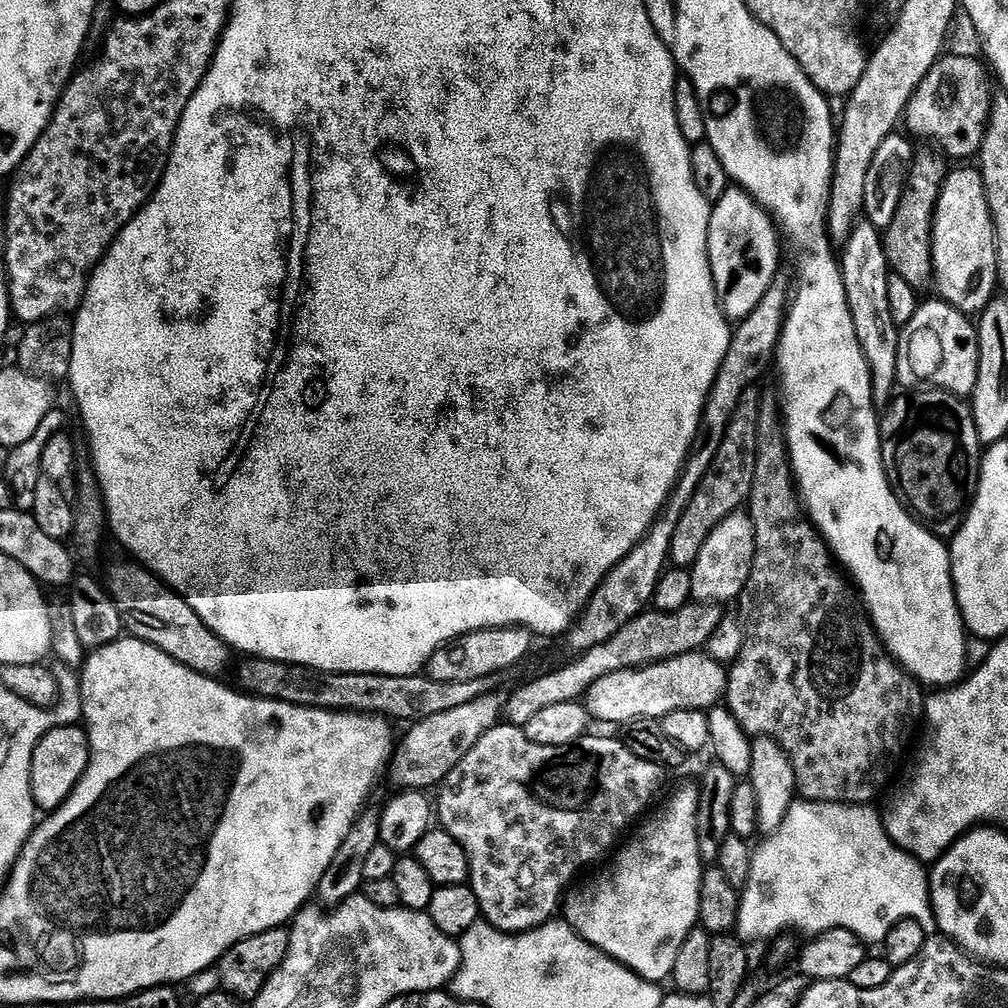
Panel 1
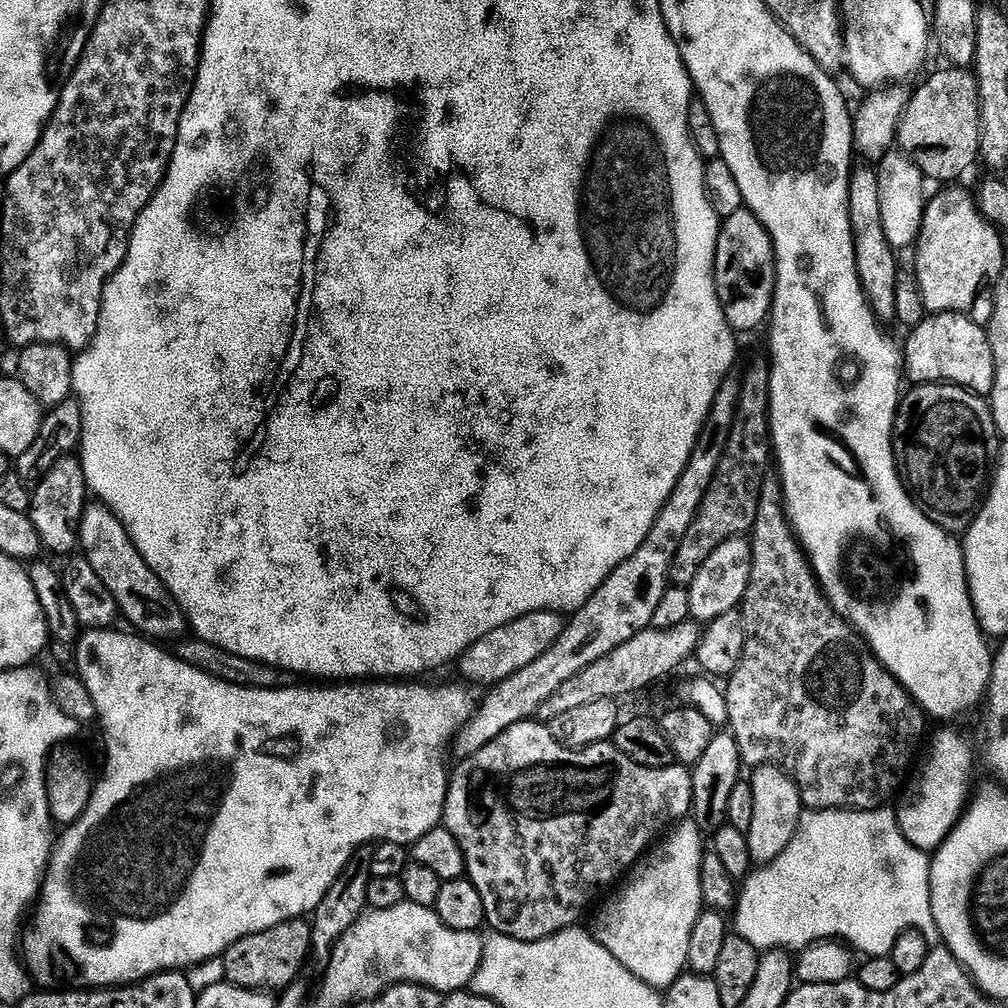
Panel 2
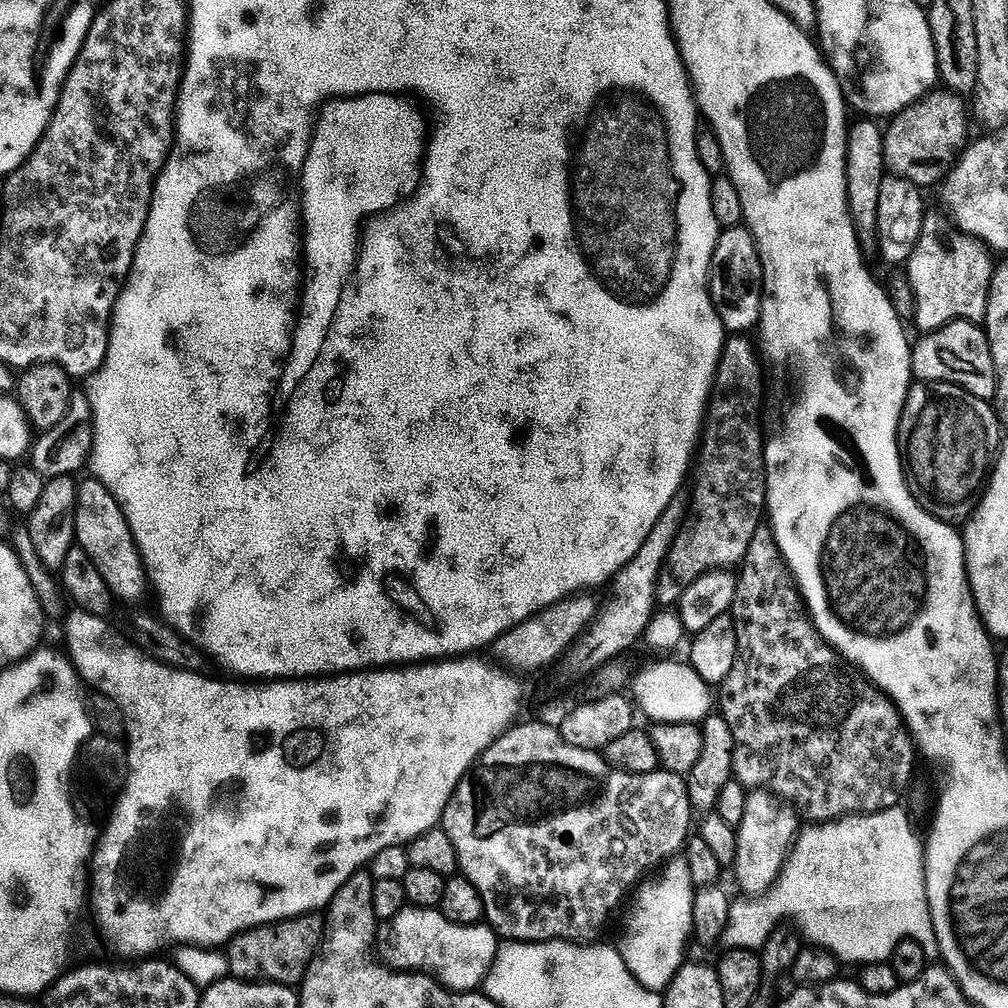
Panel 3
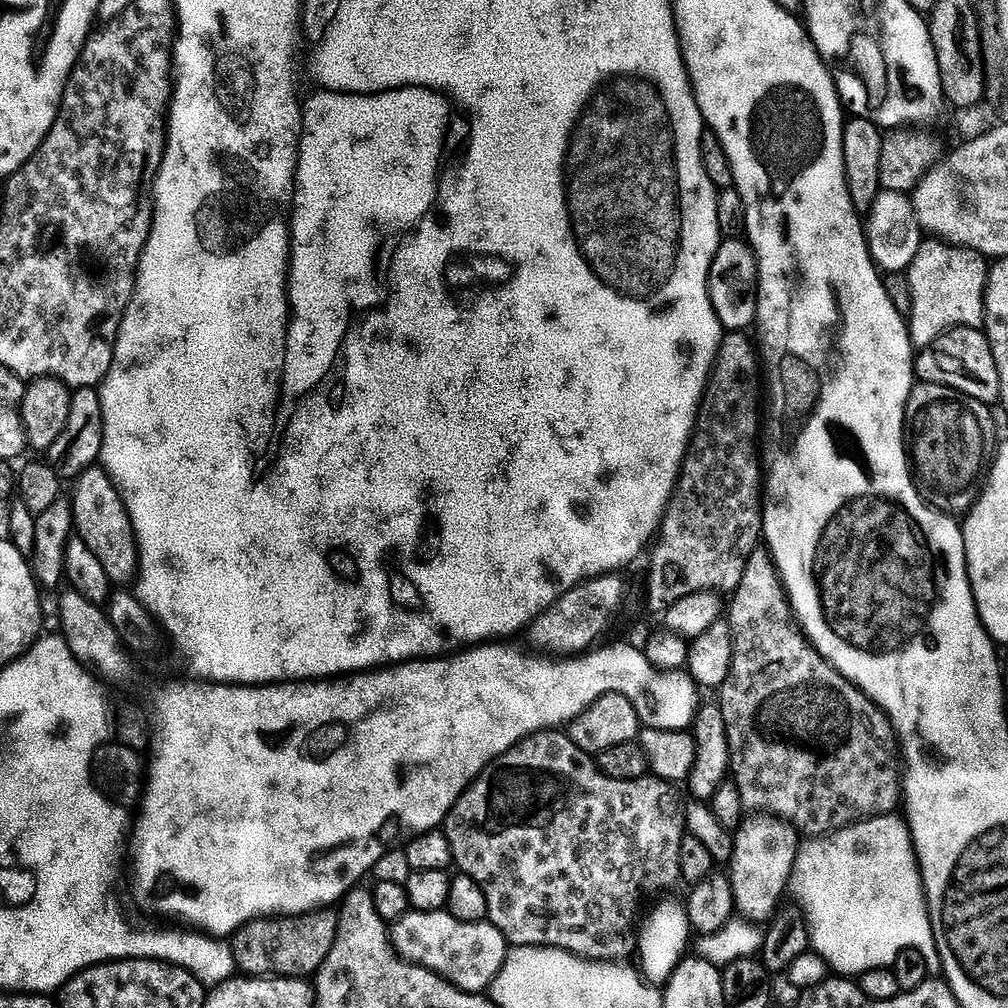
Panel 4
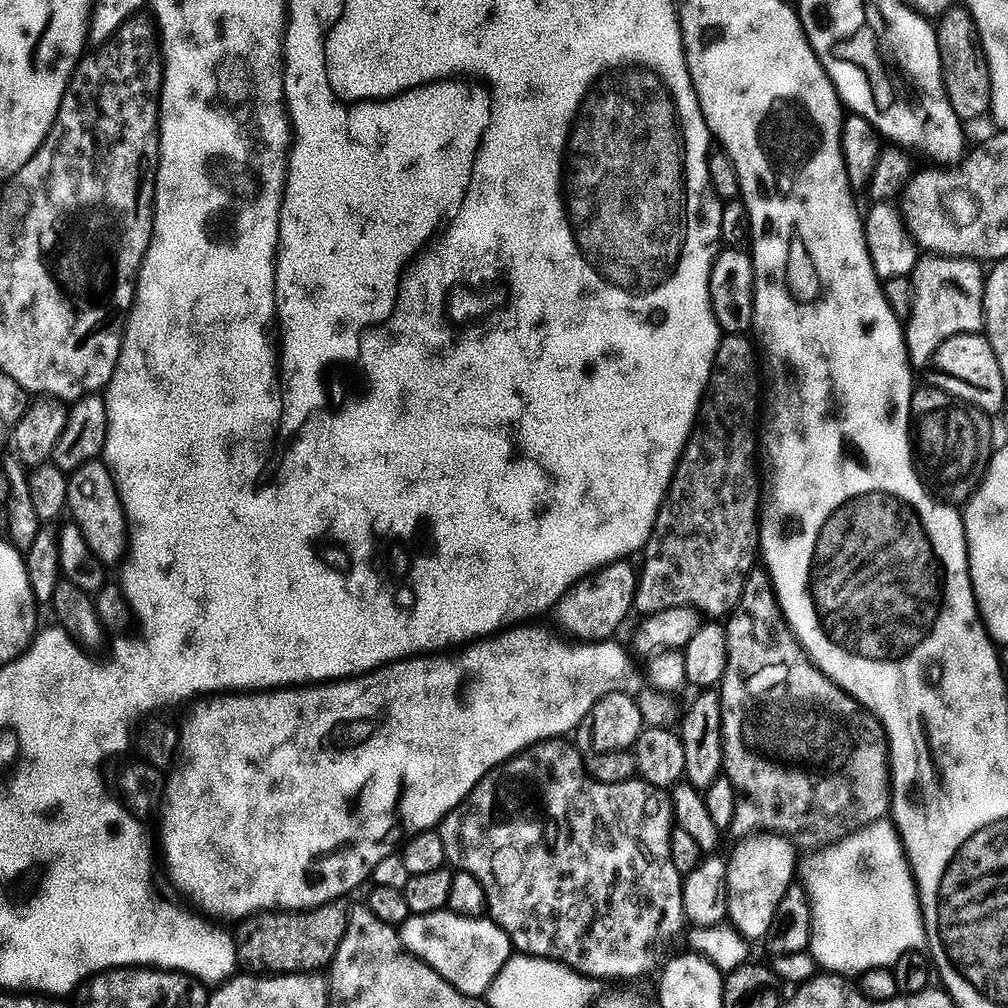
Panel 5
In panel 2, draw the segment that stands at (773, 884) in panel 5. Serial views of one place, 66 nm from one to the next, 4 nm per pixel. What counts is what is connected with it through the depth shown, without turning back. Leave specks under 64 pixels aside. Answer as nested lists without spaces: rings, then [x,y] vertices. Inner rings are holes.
[[[760,766],[750,779],[752,797],[754,798],[754,818],[750,818],[747,830],[748,850],[757,865],[769,864],[778,854],[782,854],[791,842],[800,817],[805,811],[800,791],[791,776],[779,766]]]

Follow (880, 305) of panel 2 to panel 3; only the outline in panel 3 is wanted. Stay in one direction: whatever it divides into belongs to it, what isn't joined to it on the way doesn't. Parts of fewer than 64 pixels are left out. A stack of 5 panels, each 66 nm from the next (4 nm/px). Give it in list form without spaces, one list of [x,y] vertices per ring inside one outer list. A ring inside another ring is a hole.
[[[860,118],[848,129],[848,149],[846,150],[846,194],[848,195],[848,213],[852,216],[852,225],[856,228],[856,237],[860,251],[865,254],[877,251],[878,202],[881,197],[883,180],[886,177],[884,163],[885,129],[879,128],[872,118]]]

